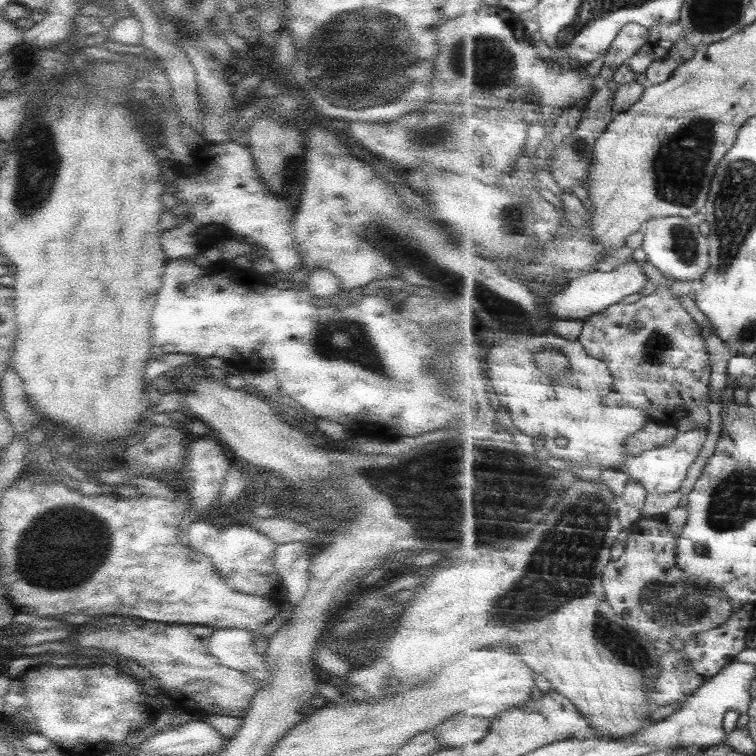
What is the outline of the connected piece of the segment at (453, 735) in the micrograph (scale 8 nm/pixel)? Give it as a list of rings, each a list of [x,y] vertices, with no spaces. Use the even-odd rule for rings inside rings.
[[[453,716],[435,728],[437,743],[443,749],[477,745],[489,734],[492,720],[475,716]]]

